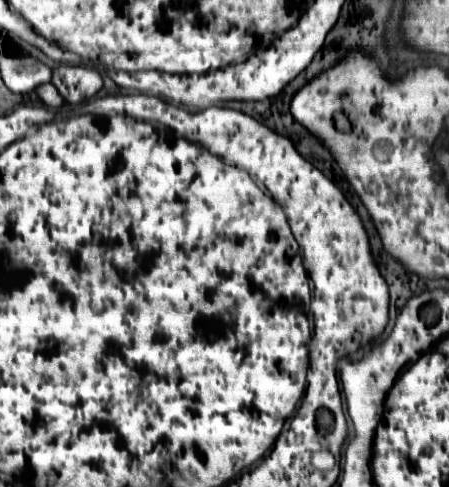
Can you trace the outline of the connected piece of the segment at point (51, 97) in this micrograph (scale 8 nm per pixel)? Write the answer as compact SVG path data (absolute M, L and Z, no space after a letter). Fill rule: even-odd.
M41 84L39 88L35 88L37 96L43 100L45 106L51 106L51 108L59 108L63 104L63 98L59 96L57 88L53 84Z

